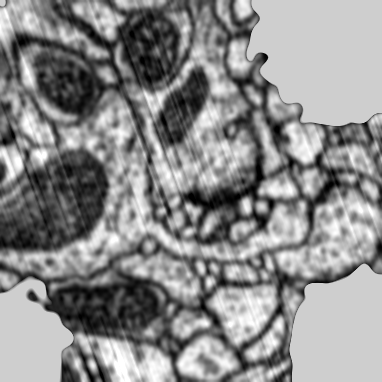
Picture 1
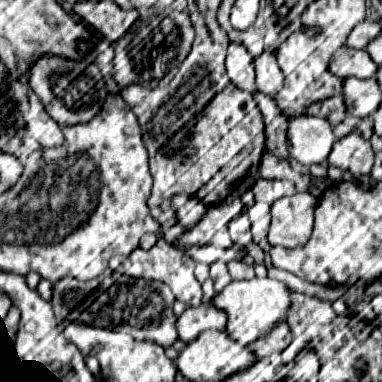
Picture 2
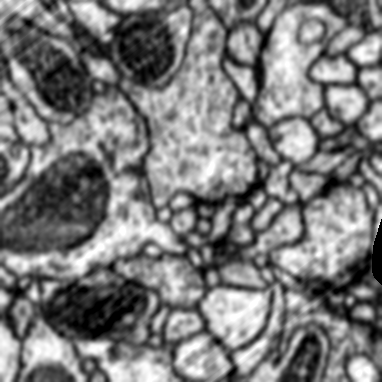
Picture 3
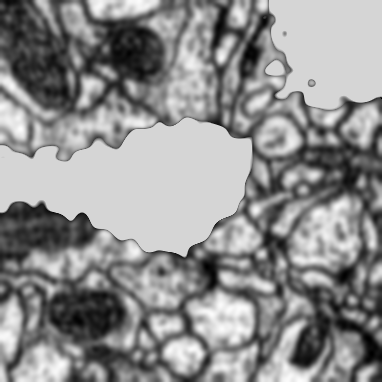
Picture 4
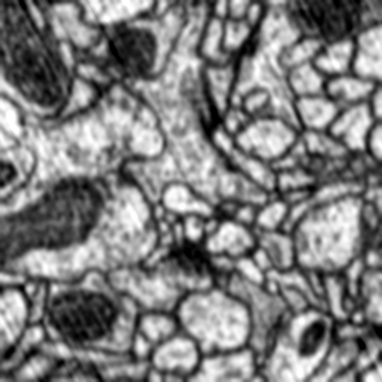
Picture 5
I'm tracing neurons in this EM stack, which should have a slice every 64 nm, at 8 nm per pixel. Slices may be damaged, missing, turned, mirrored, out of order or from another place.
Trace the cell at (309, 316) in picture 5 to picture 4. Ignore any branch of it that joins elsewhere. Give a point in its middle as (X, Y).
(283, 381)

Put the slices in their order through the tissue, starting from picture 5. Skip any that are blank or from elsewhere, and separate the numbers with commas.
5, 4, 3, 1, 2

